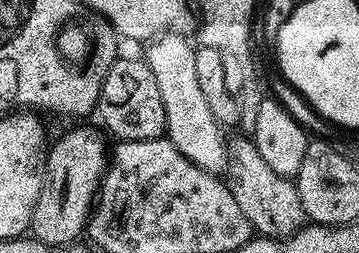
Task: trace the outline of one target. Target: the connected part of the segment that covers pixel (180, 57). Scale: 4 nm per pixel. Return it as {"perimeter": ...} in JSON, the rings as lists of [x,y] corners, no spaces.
{"perimeter":[[[164,32],[149,45],[144,53],[146,65],[156,77],[156,86],[160,90],[160,99],[164,102],[166,119],[165,139],[171,140],[196,166],[213,174],[225,169],[228,155],[228,140],[222,137],[223,125],[208,110],[208,102],[200,91],[200,82],[196,82],[195,45],[186,41],[185,35],[177,32]]]}

